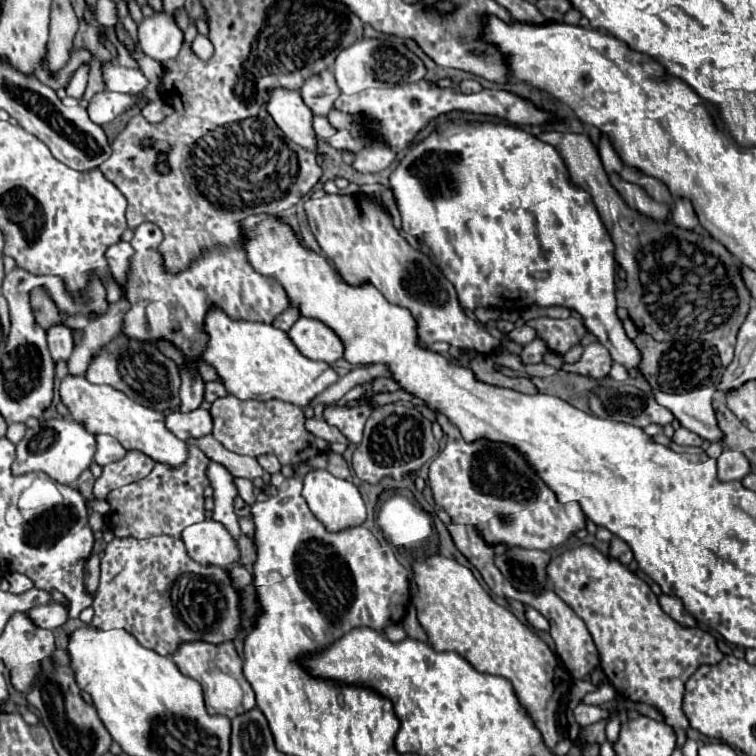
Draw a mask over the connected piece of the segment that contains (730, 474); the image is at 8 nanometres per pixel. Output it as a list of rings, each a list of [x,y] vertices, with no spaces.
[[[725,448],[723,454],[717,458],[717,470],[719,470],[719,480],[721,482],[731,482],[731,480],[741,480],[751,472],[747,458],[741,452]]]

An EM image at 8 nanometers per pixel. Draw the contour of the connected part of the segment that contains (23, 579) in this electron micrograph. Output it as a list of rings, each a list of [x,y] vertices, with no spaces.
[[[19,572],[9,574],[9,576],[7,576],[7,580],[9,580],[9,584],[11,584],[11,588],[9,588],[9,592],[11,592],[11,594],[23,594],[23,592],[27,592],[27,590],[31,590],[31,588],[33,588],[31,580],[29,580],[27,576],[19,574]]]

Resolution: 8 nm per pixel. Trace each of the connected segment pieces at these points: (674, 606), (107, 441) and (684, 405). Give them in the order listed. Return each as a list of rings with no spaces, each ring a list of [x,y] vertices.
[[[659,594],[659,604],[661,608],[679,624],[683,626],[695,626],[695,618],[683,608],[683,602],[677,596],[667,596],[667,594]]]
[[[99,434],[95,438],[97,438],[97,452],[95,452],[95,462],[97,464],[105,466],[105,464],[111,464],[111,462],[121,460],[127,454],[127,450],[113,436]]]
[[[697,388],[685,394],[665,394],[655,392],[655,400],[669,408],[673,416],[681,422],[681,426],[693,430],[695,434],[703,436],[703,440],[719,442],[723,434],[719,432],[719,426],[715,424],[715,412],[711,408],[711,398],[715,394],[715,388]]]

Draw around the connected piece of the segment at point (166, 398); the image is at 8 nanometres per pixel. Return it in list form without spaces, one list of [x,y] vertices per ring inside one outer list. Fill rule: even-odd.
[[[119,332],[109,344],[105,344],[89,362],[85,378],[93,384],[109,384],[115,390],[121,390],[125,396],[131,396],[137,404],[147,408],[155,408],[159,412],[179,408],[179,386],[181,376],[177,364],[159,352],[159,348],[151,342],[141,342],[127,338]]]

